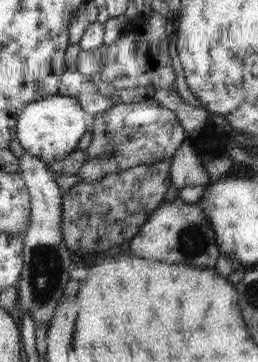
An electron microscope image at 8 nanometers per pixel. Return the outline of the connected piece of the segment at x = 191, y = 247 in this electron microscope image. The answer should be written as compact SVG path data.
M179 198L161 203L130 242L130 255L171 265L217 269L218 258L221 257L216 233L200 203L186 203Z

